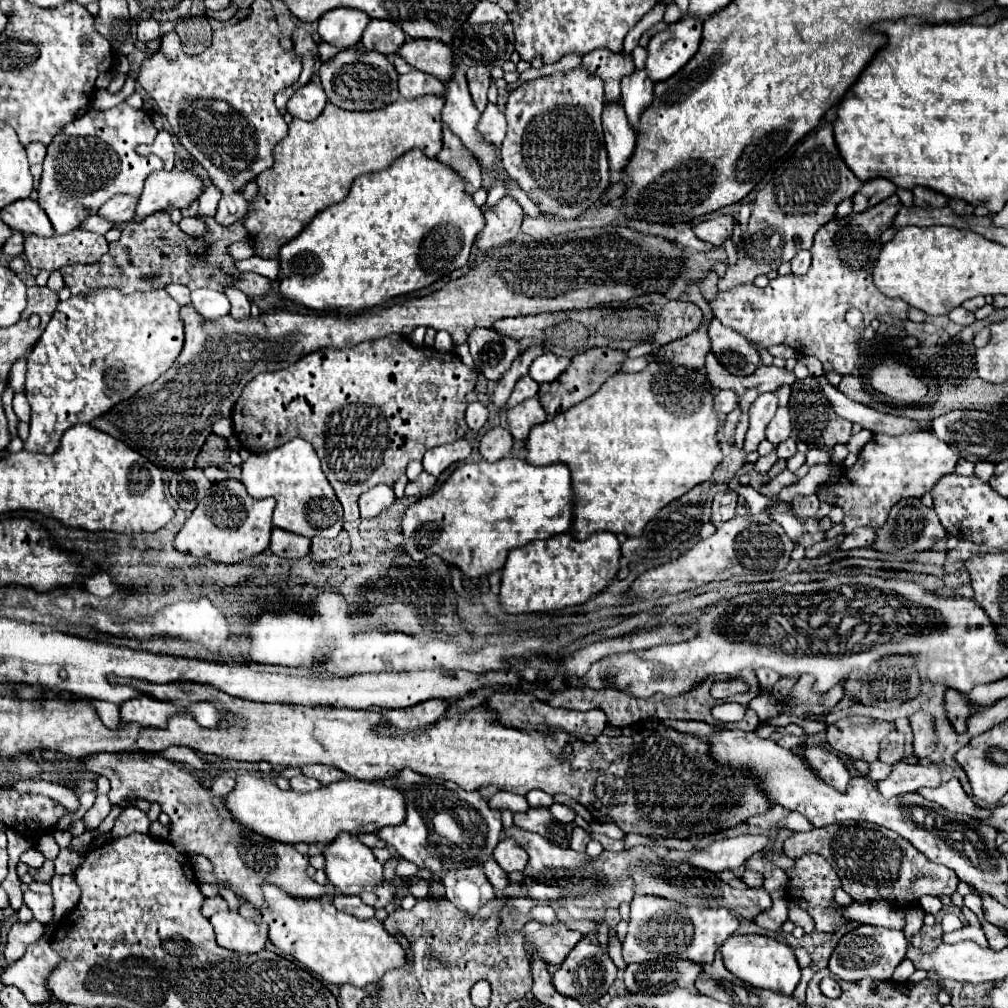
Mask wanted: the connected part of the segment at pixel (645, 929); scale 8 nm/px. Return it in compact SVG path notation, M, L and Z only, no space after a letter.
M635 895L631 901L629 931L623 939L623 959L625 963L645 963L675 957L689 959L699 965L713 963L715 951L723 945L729 935L737 931L737 927L739 919L725 907L685 907L663 897Z

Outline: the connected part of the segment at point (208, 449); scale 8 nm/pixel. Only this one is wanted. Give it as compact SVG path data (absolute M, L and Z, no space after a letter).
M211 433L203 445L203 449L199 451L199 457L197 457L197 467L209 467L209 465L225 465L229 461L229 455L227 455L227 439L225 437L219 437L215 433Z

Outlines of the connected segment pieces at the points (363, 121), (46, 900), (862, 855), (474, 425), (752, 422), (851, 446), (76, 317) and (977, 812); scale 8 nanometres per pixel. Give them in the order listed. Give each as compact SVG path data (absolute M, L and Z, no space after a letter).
M423 95L419 99L403 99L399 97L391 105L379 111L345 111L337 105L327 103L323 113L315 121L301 121L293 119L289 123L289 133L283 141L279 141L273 149L275 163L271 169L263 171L255 181L259 185L259 195L251 207L251 213L245 219L245 227L255 243L255 255L265 259L277 259L279 249L295 239L317 213L323 209L341 203L349 187L359 175L379 173L387 169L395 159L405 155L407 151L421 149L429 159L435 159L437 153L443 149L443 123L441 123L441 109L443 109L445 95Z
M27 891L25 897L23 897L25 905L33 911L35 919L43 925L47 925L53 917L53 895L47 895L47 893L33 893L33 891Z
M843 821L785 839L785 855L797 859L805 853L819 853L843 879L843 889L857 903L883 901L899 909L917 905L923 895L953 895L959 879L945 865L927 861L907 839L867 821Z
M469 403L467 413L465 413L465 421L467 421L469 429L479 431L487 421L487 407L481 403Z
M763 393L755 399L755 405L751 405L749 409L749 428L745 435L745 443L743 443L743 449L747 453L755 451L759 441L765 439L765 427L773 419L778 407L775 393Z
M863 429L861 433L857 433L857 435L853 435L853 437L847 441L847 445L845 445L847 451L853 453L853 455L859 455L861 449L863 449L863 445L871 439L871 435L873 435L873 433L871 433L871 431L865 431L865 429Z
M95 289L83 297L61 301L37 341L27 361L25 395L31 403L31 433L25 449L33 453L53 453L61 435L77 425L109 411L115 403L129 399L141 387L163 375L183 349L183 323L179 319L179 303L165 289L149 293L123 295L119 289Z
M949 779L947 783L941 783L939 787L935 789L919 789L917 791L921 797L927 797L929 801L935 801L937 805L941 805L943 809L947 811L953 811L953 813L967 813L975 819L987 819L989 817L989 811L987 809L981 809L977 807L969 797L967 793L963 791L961 783L957 779Z

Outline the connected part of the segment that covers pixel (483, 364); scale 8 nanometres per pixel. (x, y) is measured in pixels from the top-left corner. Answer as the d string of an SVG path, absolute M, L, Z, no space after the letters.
M487 327L471 331L469 347L475 367L491 381L499 381L513 361L523 353L519 341Z

